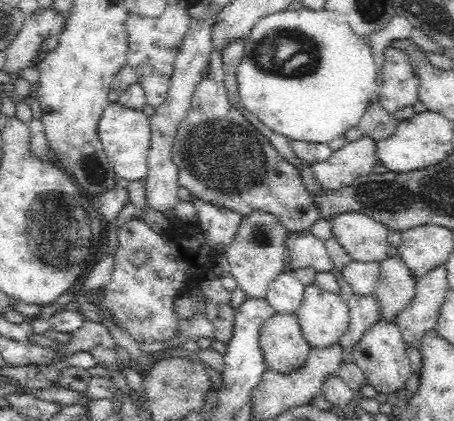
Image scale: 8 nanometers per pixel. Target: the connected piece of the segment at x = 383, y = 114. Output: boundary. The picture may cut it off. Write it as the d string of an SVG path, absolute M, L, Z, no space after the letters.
M376 96L360 118L360 121L354 127L351 127L344 136L348 142L362 136L380 141L390 137L398 123L398 120L394 118L394 114L386 111L386 108L380 104Z

